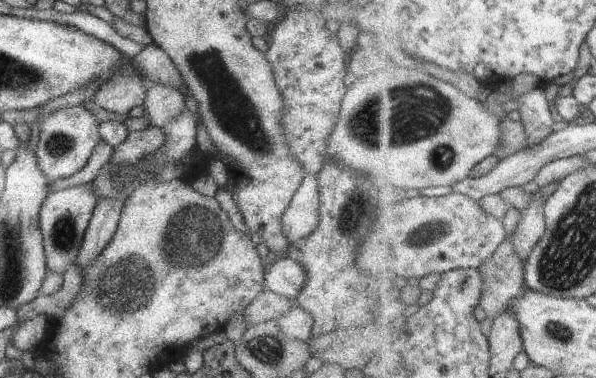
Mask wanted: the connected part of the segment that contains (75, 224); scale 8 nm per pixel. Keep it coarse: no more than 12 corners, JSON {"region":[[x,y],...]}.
{"region":[[92,181],[38,211],[46,269],[75,261],[97,200]]}

